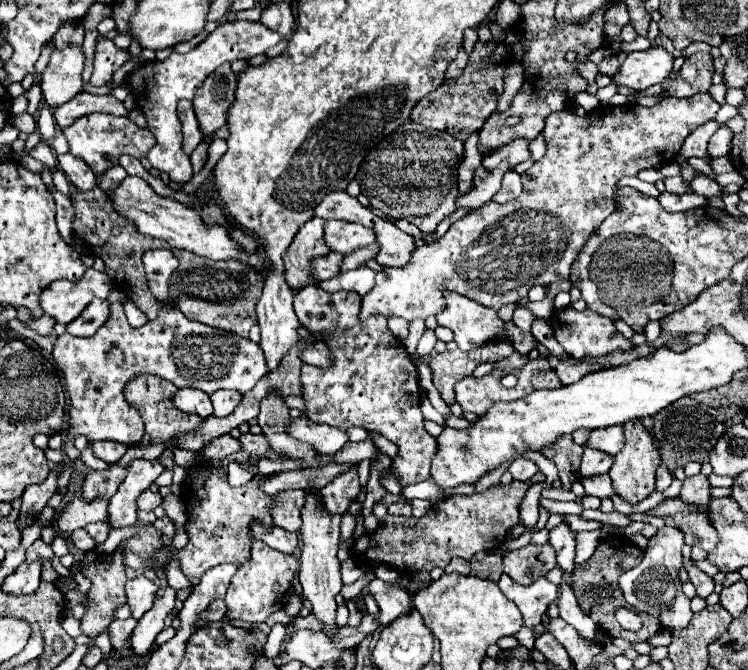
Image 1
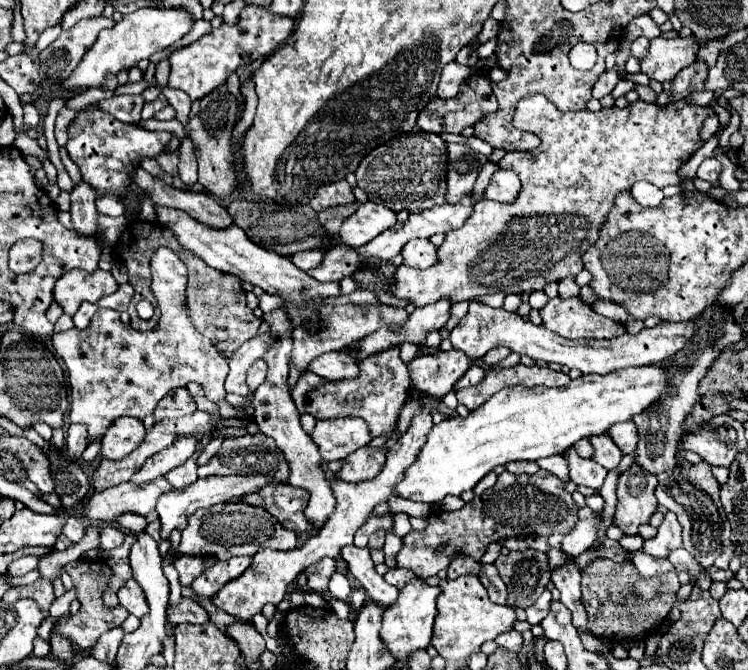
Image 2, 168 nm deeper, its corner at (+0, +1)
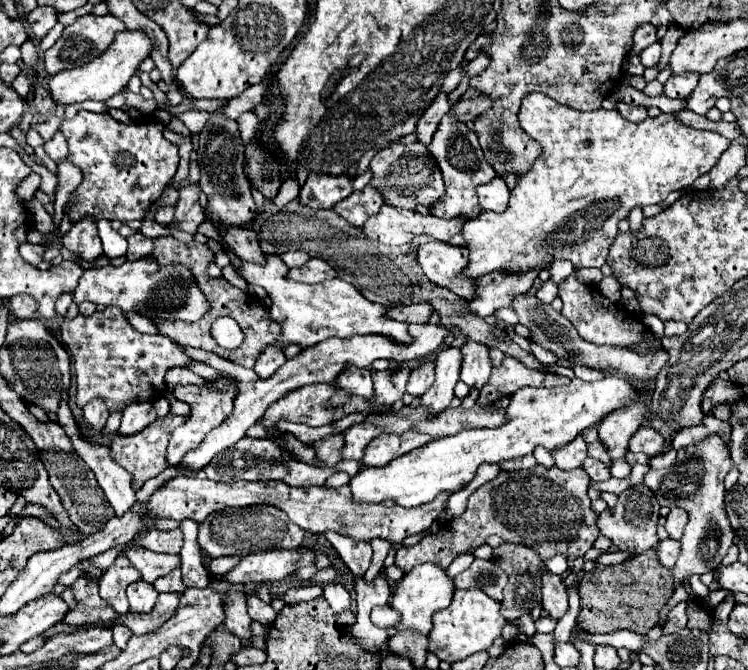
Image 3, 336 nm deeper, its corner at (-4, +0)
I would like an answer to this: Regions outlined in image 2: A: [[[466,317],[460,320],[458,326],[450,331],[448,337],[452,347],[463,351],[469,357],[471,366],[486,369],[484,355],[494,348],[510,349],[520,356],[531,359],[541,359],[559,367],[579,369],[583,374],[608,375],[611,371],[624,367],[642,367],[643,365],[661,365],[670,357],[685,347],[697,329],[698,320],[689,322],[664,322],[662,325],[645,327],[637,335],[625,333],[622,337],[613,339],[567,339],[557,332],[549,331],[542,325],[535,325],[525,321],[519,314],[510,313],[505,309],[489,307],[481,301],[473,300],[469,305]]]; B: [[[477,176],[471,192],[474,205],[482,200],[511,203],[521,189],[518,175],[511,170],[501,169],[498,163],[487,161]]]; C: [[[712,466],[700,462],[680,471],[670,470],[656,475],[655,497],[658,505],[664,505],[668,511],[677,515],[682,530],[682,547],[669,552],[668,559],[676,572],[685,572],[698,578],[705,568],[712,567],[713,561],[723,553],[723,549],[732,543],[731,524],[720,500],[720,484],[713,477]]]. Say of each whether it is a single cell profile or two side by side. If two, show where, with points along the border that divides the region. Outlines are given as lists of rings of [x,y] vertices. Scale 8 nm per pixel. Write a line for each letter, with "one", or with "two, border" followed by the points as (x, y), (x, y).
A: one
B: two, border (500, 169), (490, 177), (483, 192), (484, 199)
C: two, border (682, 547), (693, 557), (704, 568)

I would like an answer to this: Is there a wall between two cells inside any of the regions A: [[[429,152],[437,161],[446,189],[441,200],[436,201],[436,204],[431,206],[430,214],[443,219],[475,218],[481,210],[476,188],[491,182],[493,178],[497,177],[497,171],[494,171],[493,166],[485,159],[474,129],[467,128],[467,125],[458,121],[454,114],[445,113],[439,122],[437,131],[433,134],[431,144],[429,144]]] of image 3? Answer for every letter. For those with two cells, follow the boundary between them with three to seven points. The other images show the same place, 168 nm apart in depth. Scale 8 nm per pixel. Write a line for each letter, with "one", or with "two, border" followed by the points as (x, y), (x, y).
A: one

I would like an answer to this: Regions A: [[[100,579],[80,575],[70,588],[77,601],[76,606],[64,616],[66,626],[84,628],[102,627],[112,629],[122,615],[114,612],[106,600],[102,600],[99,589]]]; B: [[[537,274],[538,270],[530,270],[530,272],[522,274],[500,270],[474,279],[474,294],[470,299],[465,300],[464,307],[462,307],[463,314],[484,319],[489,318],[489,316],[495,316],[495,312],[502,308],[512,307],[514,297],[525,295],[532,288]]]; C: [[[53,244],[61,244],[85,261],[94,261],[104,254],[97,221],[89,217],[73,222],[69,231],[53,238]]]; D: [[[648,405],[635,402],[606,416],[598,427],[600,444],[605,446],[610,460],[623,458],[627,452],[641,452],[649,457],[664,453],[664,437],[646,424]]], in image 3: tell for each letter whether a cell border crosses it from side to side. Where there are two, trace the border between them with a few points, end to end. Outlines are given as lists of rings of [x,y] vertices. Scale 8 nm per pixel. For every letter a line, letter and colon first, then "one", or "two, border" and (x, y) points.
A: one
B: one
C: one
D: two, border (645, 424), (641, 425), (627, 440), (629, 451)

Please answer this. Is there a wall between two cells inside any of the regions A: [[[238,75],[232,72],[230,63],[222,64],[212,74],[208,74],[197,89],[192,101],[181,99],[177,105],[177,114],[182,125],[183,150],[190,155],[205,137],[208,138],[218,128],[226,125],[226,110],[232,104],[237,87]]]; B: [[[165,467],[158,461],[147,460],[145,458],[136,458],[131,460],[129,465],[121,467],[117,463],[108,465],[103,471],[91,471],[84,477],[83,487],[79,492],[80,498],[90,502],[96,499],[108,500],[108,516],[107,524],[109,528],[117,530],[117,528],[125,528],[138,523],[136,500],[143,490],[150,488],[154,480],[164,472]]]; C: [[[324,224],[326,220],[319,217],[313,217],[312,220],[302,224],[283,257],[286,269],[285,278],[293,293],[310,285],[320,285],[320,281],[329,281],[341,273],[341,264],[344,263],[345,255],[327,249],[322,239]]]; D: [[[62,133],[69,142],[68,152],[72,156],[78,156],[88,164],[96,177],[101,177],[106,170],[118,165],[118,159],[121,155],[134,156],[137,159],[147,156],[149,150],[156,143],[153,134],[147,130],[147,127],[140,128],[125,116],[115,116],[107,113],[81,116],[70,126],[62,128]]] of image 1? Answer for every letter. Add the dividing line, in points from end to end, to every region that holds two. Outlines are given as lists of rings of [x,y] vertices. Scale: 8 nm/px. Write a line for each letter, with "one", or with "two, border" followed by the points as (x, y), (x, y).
A: two, border (192, 101), (192, 108), (204, 137)
B: two, border (126, 467), (124, 477), (109, 500)
C: two, border (330, 251), (324, 255), (317, 256), (311, 262), (313, 274), (319, 281)
D: one

